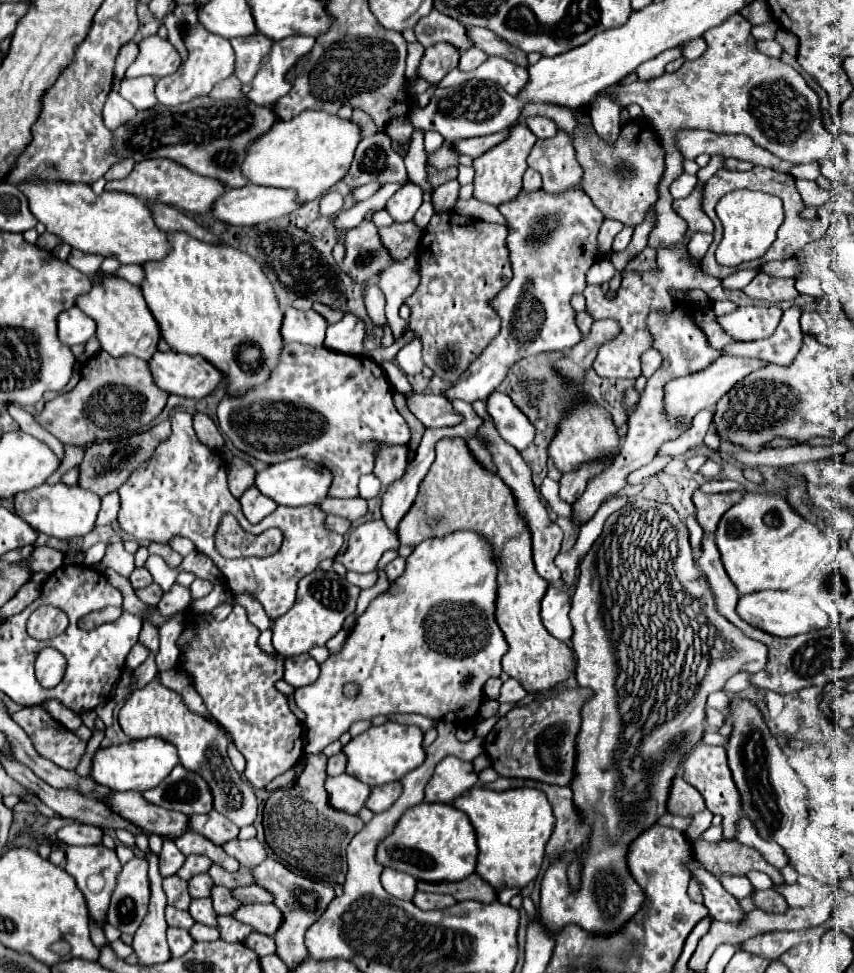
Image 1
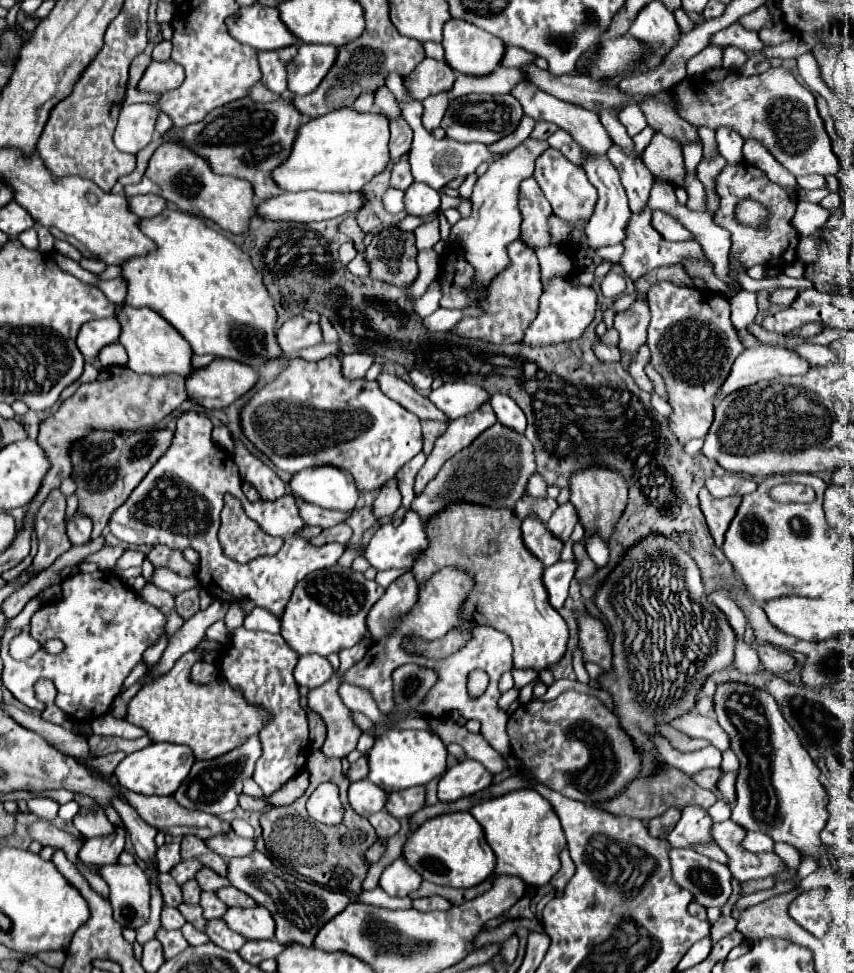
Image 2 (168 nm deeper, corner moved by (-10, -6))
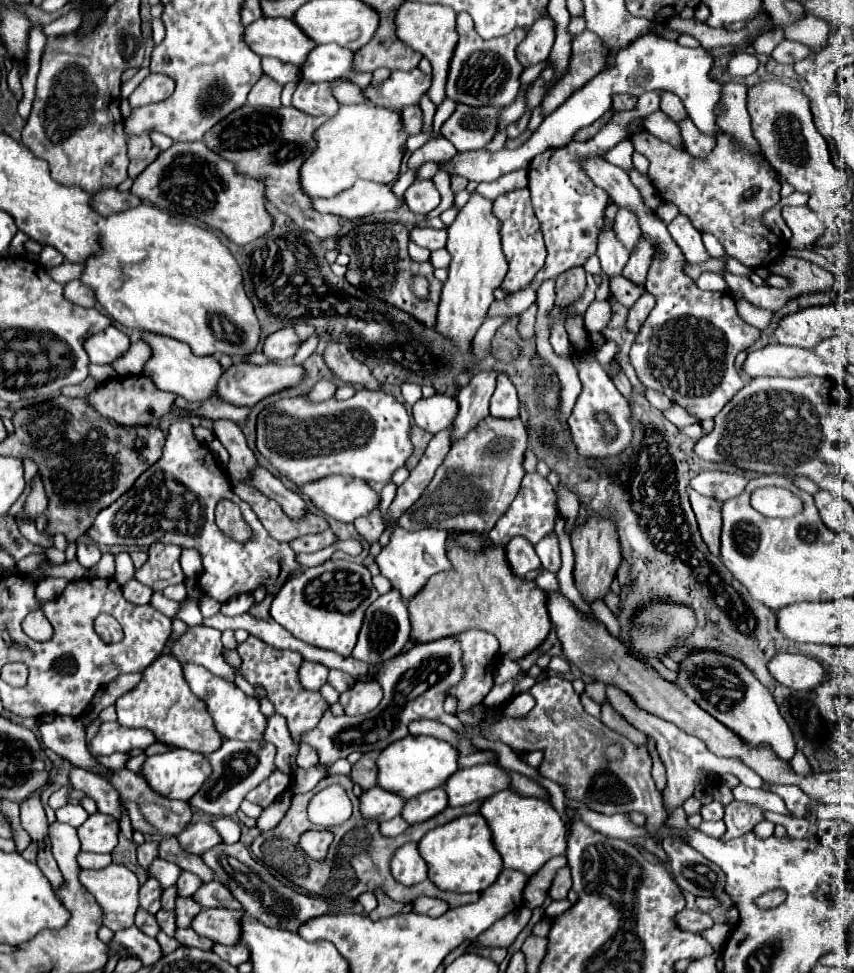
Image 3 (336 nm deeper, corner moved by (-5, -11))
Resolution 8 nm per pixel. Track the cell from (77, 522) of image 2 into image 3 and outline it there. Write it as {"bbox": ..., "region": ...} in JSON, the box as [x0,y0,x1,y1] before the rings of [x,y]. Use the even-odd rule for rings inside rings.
{"bbox":[76,543,102,569],"region":[[[78,543],[78,551],[76,551],[76,559],[82,567],[90,569],[92,565],[98,563],[98,559],[102,557],[102,551],[98,549],[98,545],[94,543]]]}

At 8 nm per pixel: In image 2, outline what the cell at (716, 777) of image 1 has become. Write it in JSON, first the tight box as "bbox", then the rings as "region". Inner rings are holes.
{"bbox":[719,772,735,802],"region":[[[723,772],[723,778],[719,780],[719,798],[733,802],[733,798],[735,798],[735,776],[733,774]]]}

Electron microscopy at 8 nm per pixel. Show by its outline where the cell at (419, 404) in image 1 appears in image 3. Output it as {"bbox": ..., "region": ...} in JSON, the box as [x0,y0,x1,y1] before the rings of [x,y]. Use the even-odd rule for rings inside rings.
{"bbox":[324,343,382,391],"region":[[[328,343],[326,353],[324,353],[324,361],[330,369],[334,369],[334,375],[346,383],[362,385],[370,391],[382,389],[382,383],[372,377],[368,367],[360,365],[360,361],[356,361],[352,357],[352,353],[348,353],[348,349],[344,349],[344,345],[340,345],[340,343]]]}

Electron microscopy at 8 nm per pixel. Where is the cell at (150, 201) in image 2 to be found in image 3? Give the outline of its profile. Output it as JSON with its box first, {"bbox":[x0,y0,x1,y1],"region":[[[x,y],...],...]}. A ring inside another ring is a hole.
{"bbox":[92,189,142,217],"region":[[[116,189],[100,191],[100,193],[96,193],[94,199],[92,199],[94,209],[96,209],[100,215],[104,215],[104,217],[114,215],[114,213],[122,213],[122,211],[126,211],[126,209],[130,209],[130,207],[140,205],[140,203],[142,203],[142,201],[140,201],[138,197],[134,197],[134,195],[130,195],[128,191],[120,193],[120,191],[116,191]]]}

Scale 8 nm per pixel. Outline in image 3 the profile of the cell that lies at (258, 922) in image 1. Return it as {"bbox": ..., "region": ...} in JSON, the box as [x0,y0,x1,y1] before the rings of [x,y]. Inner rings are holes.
{"bbox":[192,909,244,945],"region":[[[202,909],[198,917],[192,921],[192,929],[196,933],[224,945],[236,945],[242,937],[242,917],[244,911],[230,909]]]}

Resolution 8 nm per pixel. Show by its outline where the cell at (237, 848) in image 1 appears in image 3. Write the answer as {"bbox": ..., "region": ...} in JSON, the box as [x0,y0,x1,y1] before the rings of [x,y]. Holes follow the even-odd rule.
{"bbox":[178,823,222,855],"region":[[[194,823],[194,825],[188,825],[188,829],[184,833],[178,835],[178,841],[184,851],[202,855],[204,851],[220,845],[222,837],[210,823]]]}

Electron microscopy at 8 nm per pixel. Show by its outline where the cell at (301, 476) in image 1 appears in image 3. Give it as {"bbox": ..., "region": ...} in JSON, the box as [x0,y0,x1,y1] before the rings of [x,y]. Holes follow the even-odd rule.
{"bbox":[300,475,378,523],"region":[[[326,475],[318,481],[310,481],[300,487],[320,511],[342,523],[352,523],[356,517],[370,513],[378,507],[378,493],[368,483],[346,475]]]}

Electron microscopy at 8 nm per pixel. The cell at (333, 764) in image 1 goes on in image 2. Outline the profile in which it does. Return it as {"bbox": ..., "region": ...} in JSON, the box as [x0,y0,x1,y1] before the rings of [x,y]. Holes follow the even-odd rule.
{"bbox":[351,756,369,780],"region":[[[361,756],[357,762],[351,764],[351,780],[363,780],[369,774],[369,764],[367,764],[367,756]]]}

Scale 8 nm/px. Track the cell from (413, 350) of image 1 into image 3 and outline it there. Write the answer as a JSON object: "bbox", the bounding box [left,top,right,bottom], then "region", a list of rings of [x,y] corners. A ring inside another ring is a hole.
{"bbox":[402,383,422,405],"region":[[[412,383],[402,385],[402,395],[404,395],[406,403],[414,405],[418,399],[422,399],[422,387],[420,385],[412,385]]]}

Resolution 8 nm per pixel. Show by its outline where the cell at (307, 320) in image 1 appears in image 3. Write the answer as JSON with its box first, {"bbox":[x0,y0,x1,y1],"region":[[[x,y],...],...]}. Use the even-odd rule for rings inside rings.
{"bbox":[264,327,302,361],"region":[[[286,327],[286,329],[280,329],[280,331],[272,333],[270,337],[266,337],[264,353],[270,359],[286,361],[286,359],[292,359],[296,355],[300,345],[302,345],[302,341],[296,335],[296,331],[292,327]]]}

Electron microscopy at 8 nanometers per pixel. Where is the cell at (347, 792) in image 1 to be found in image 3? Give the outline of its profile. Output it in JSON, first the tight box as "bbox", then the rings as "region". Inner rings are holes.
{"bbox":[358,787,404,821],"region":[[[372,787],[372,789],[362,791],[358,801],[360,801],[362,817],[364,819],[372,819],[372,821],[392,819],[404,807],[404,799],[402,797],[398,797],[396,793],[390,793],[386,789],[380,789],[380,787]]]}

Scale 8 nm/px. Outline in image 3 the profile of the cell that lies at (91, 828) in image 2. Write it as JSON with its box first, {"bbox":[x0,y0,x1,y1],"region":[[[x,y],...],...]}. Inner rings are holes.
{"bbox":[56,805,88,827],"region":[[[64,805],[62,809],[56,811],[56,819],[60,823],[68,823],[72,827],[80,827],[88,819],[88,813],[82,809],[82,805]]]}

